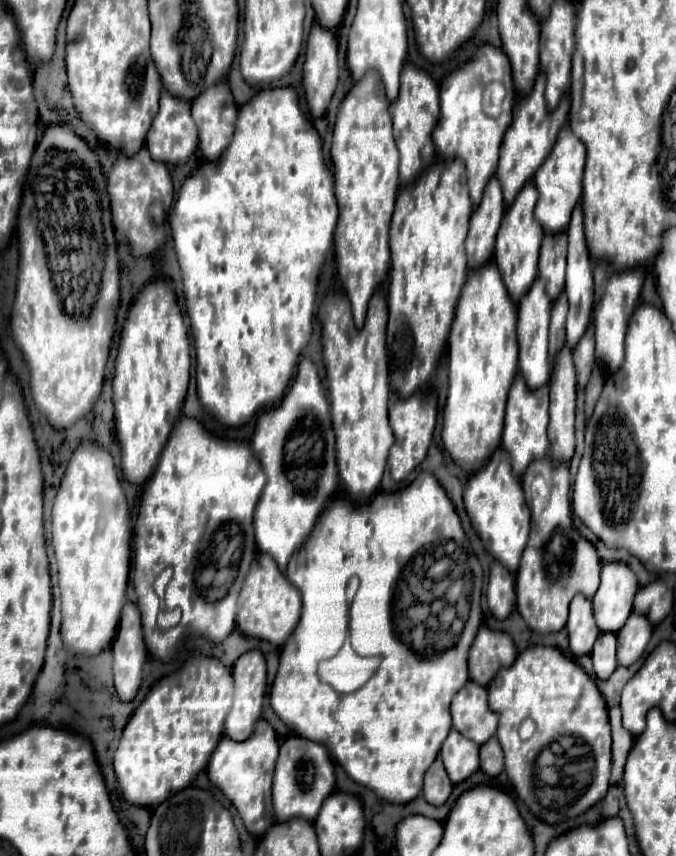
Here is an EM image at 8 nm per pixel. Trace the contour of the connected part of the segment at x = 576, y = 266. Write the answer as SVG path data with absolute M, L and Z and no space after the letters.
M577 206L571 216L571 224L567 230L569 238L569 254L567 254L567 298L569 298L569 314L567 314L567 346L571 350L575 348L575 342L583 336L583 330L587 330L591 322L591 302L595 302L595 282L593 282L593 264L589 260L589 250L585 244L585 234L583 234L583 212Z

